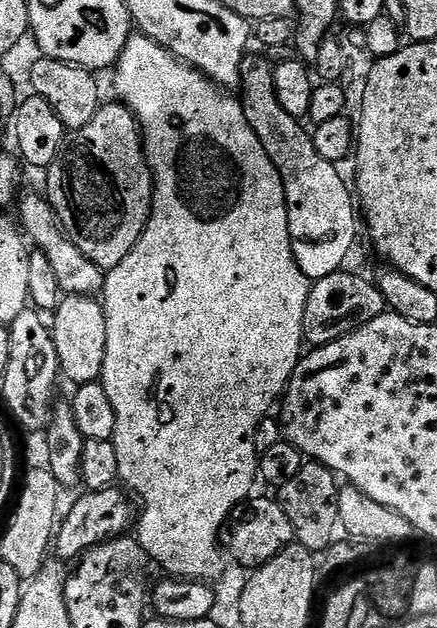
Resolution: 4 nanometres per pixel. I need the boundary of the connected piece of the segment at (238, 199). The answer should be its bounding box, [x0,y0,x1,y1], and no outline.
[100,35,312,579]

